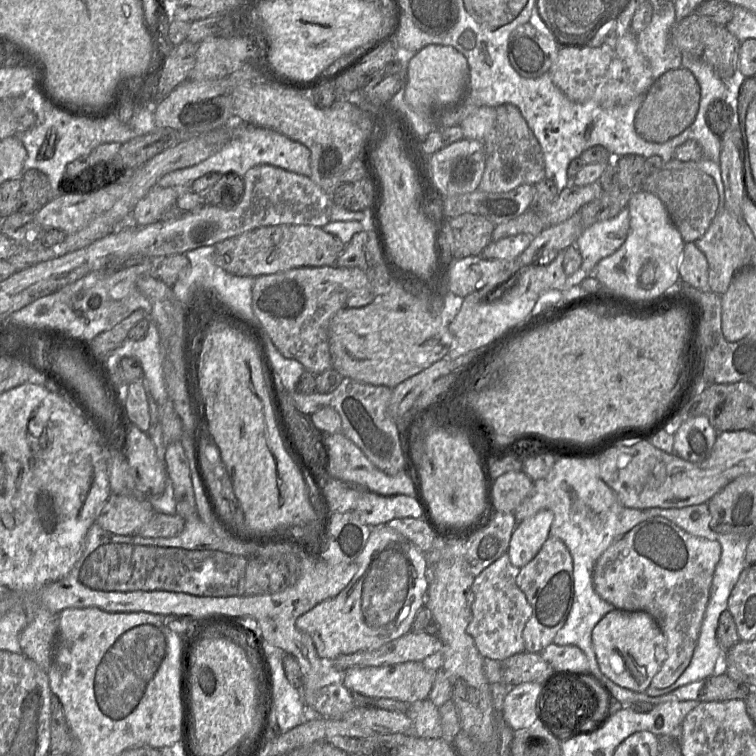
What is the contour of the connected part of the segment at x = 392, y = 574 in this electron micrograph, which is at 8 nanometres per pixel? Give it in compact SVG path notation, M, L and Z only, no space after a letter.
M387 524L370 528L365 548L354 561L357 572L348 585L337 596L320 602L296 619L296 627L310 636L319 656L326 661L333 661L340 655L379 648L411 632L415 616L425 604L428 589L426 553Z

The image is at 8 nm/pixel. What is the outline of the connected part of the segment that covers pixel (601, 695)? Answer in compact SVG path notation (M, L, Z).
M565 671L552 678L540 694L537 706L538 720L547 722L552 730L553 725L557 725L575 733L586 729L592 721L603 720L610 702L608 691L596 678L586 672Z

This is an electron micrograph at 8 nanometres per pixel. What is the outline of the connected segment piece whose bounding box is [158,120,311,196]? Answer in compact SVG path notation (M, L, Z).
M236 120L230 124L239 126L240 135L238 137L232 139L219 151L200 163L187 168L174 170L164 175L158 181L158 184L163 187L175 187L179 196L180 193L192 189L193 182L209 172L218 172L220 174L234 173L243 178L248 170L258 165L273 165L311 177L311 151L304 144L295 141L282 133L262 126L236 122Z

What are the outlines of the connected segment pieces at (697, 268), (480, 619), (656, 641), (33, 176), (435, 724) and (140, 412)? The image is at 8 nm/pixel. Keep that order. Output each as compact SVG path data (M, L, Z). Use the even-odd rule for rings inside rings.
M694 242L684 244L679 260L680 281L702 292L709 292L708 262Z
M504 554L474 577L471 618L467 632L473 638L476 648L483 658L502 661L524 652L522 633L530 617L530 606L516 583L519 569L512 564L508 555Z
M643 611L608 612L593 628L593 657L600 672L631 691L646 692L667 657L666 641L654 618Z
M38 169L25 170L20 180L18 211L36 214L52 199L52 188L48 177Z
M428 698L410 704L407 716L413 723L413 735L425 739L439 739L442 735L439 708Z
M144 379L128 385L127 398L124 403L131 424L135 425L142 432L147 433L150 428L151 415L149 396Z

